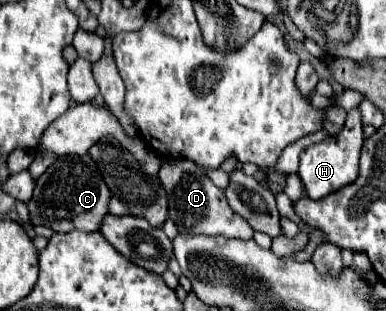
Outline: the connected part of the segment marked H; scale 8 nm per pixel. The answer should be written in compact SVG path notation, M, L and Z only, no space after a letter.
M352 108L348 112L346 126L338 136L332 136L330 140L324 140L320 144L314 144L314 146L308 146L302 150L298 176L302 180L306 196L312 200L320 200L320 198L336 192L340 186L346 186L348 182L352 182L358 174L358 160L360 160L362 144L364 144L362 114L358 108Z

